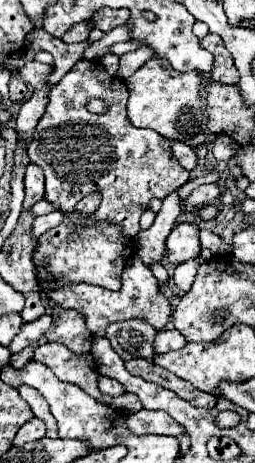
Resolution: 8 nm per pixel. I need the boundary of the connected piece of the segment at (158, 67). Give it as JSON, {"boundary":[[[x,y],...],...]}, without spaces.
{"boundary":[[[150,58],[130,78],[126,78],[130,92],[128,118],[136,128],[152,128],[160,136],[170,140],[188,142],[194,134],[204,132],[204,112],[200,104],[200,74],[198,72],[174,72],[166,60]]]}

